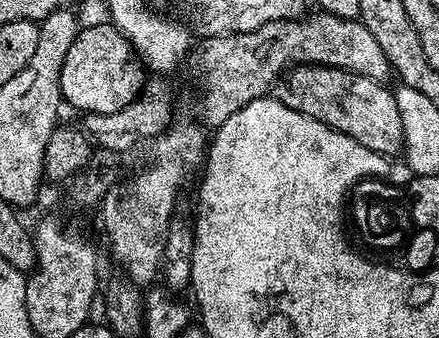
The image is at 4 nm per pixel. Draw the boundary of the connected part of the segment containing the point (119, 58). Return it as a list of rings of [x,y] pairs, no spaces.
[[[103,22],[93,27],[81,26],[62,62],[60,93],[63,102],[77,107],[80,113],[114,113],[134,102],[142,91],[144,75],[131,43],[111,22]]]

